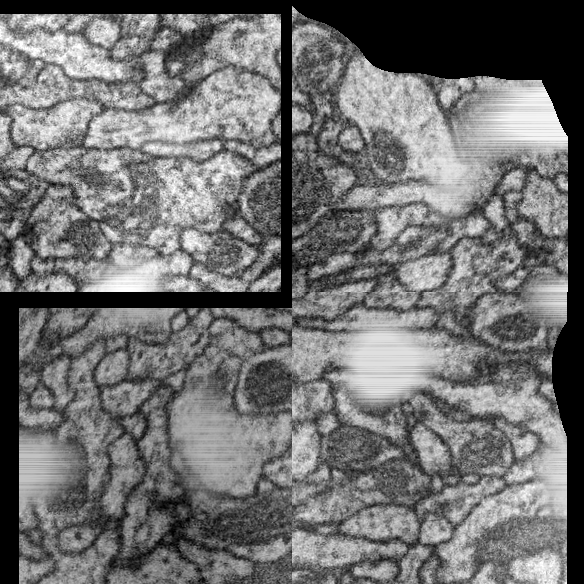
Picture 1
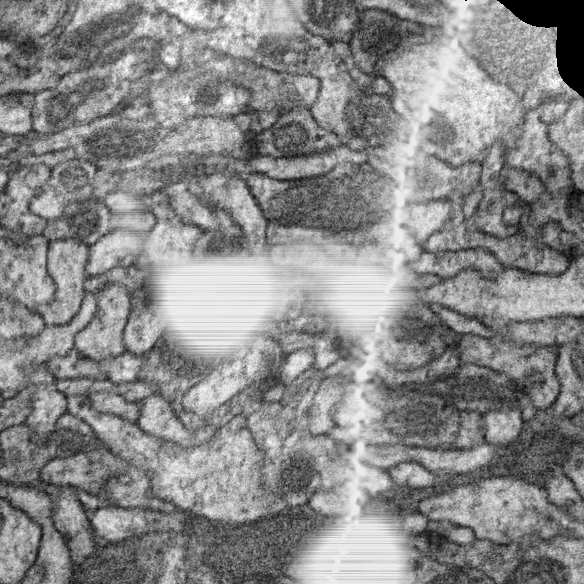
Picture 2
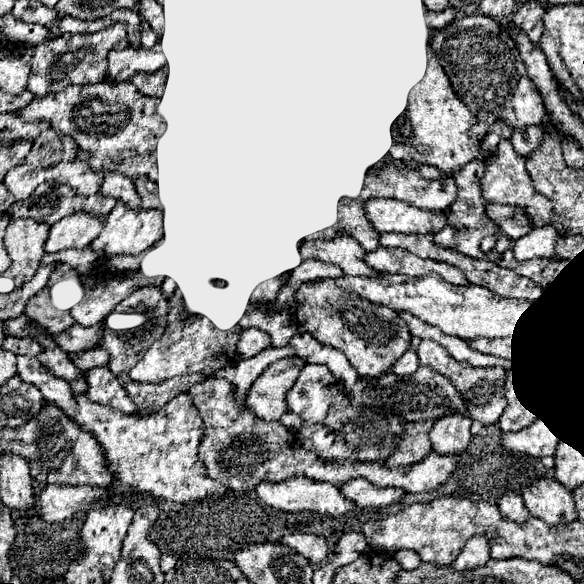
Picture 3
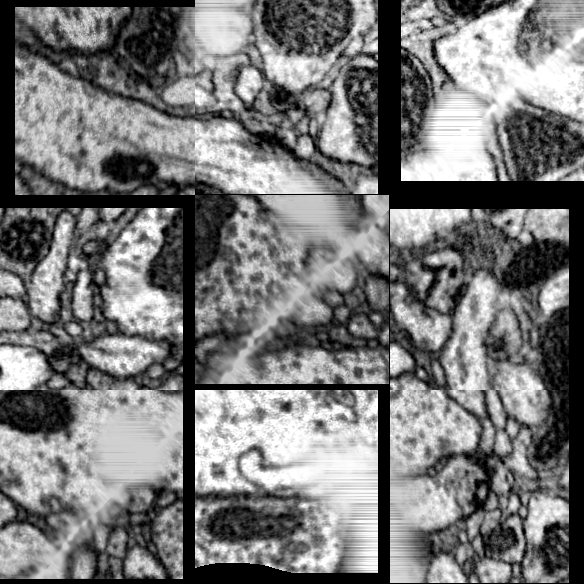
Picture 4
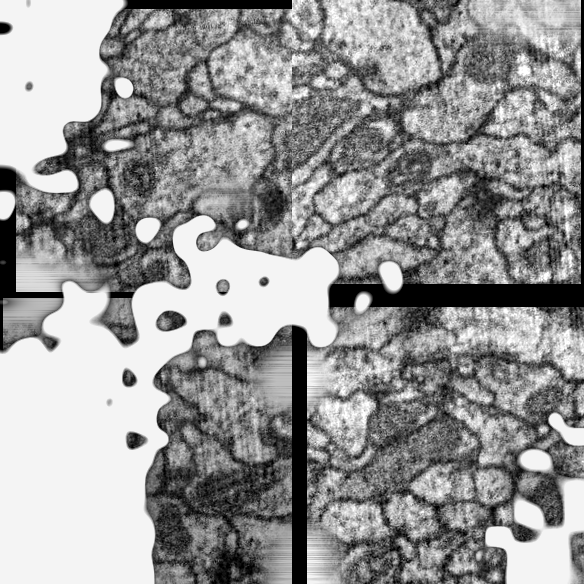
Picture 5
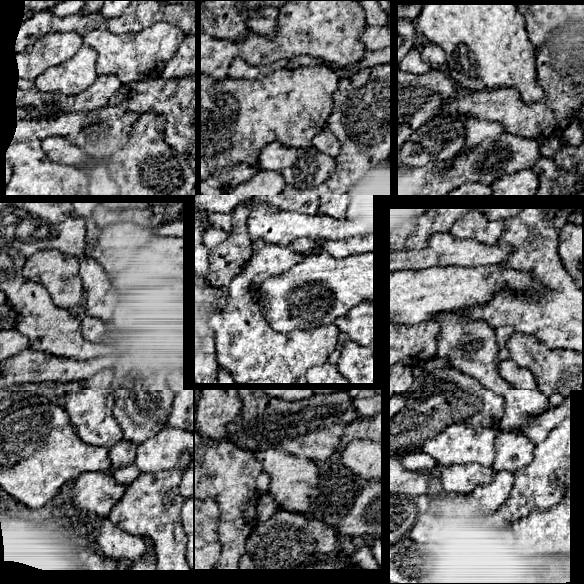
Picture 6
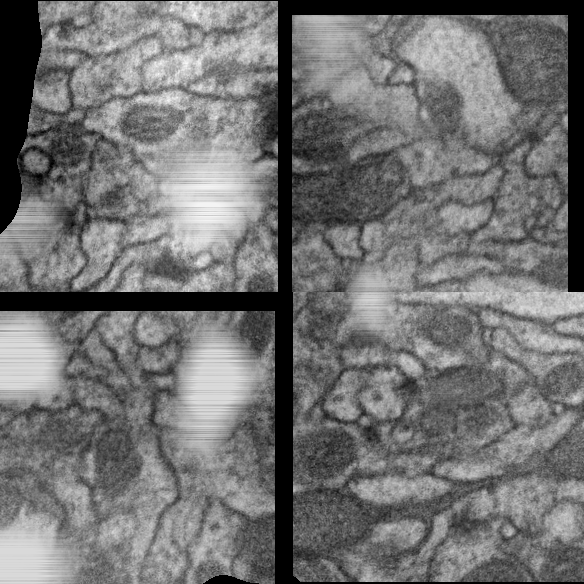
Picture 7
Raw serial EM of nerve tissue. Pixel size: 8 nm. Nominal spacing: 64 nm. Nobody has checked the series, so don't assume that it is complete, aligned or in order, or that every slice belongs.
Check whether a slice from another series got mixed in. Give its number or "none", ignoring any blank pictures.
4

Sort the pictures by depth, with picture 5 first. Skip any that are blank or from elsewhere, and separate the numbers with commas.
5, 6, 1, 7, 3, 2

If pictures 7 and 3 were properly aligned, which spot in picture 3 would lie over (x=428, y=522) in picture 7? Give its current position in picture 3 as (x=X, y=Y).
(x=330, y=542)

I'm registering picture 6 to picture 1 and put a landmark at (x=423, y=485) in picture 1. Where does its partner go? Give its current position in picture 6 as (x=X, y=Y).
(x=503, y=408)

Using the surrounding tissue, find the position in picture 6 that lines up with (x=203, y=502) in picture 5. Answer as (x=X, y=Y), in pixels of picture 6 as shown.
(x=236, y=438)

